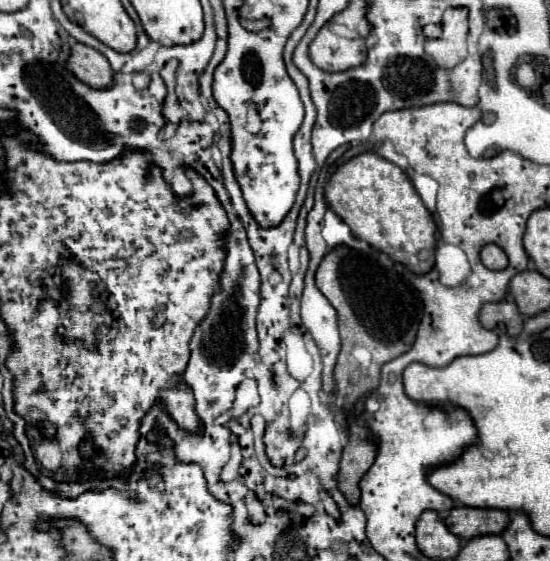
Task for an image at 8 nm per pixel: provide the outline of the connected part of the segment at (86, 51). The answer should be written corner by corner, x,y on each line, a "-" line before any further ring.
74,43
72,45
72,53
68,57
66,67
86,85
94,87
94,89
106,89
112,85
112,67
108,63
108,59
98,53
96,49
82,45
82,43

